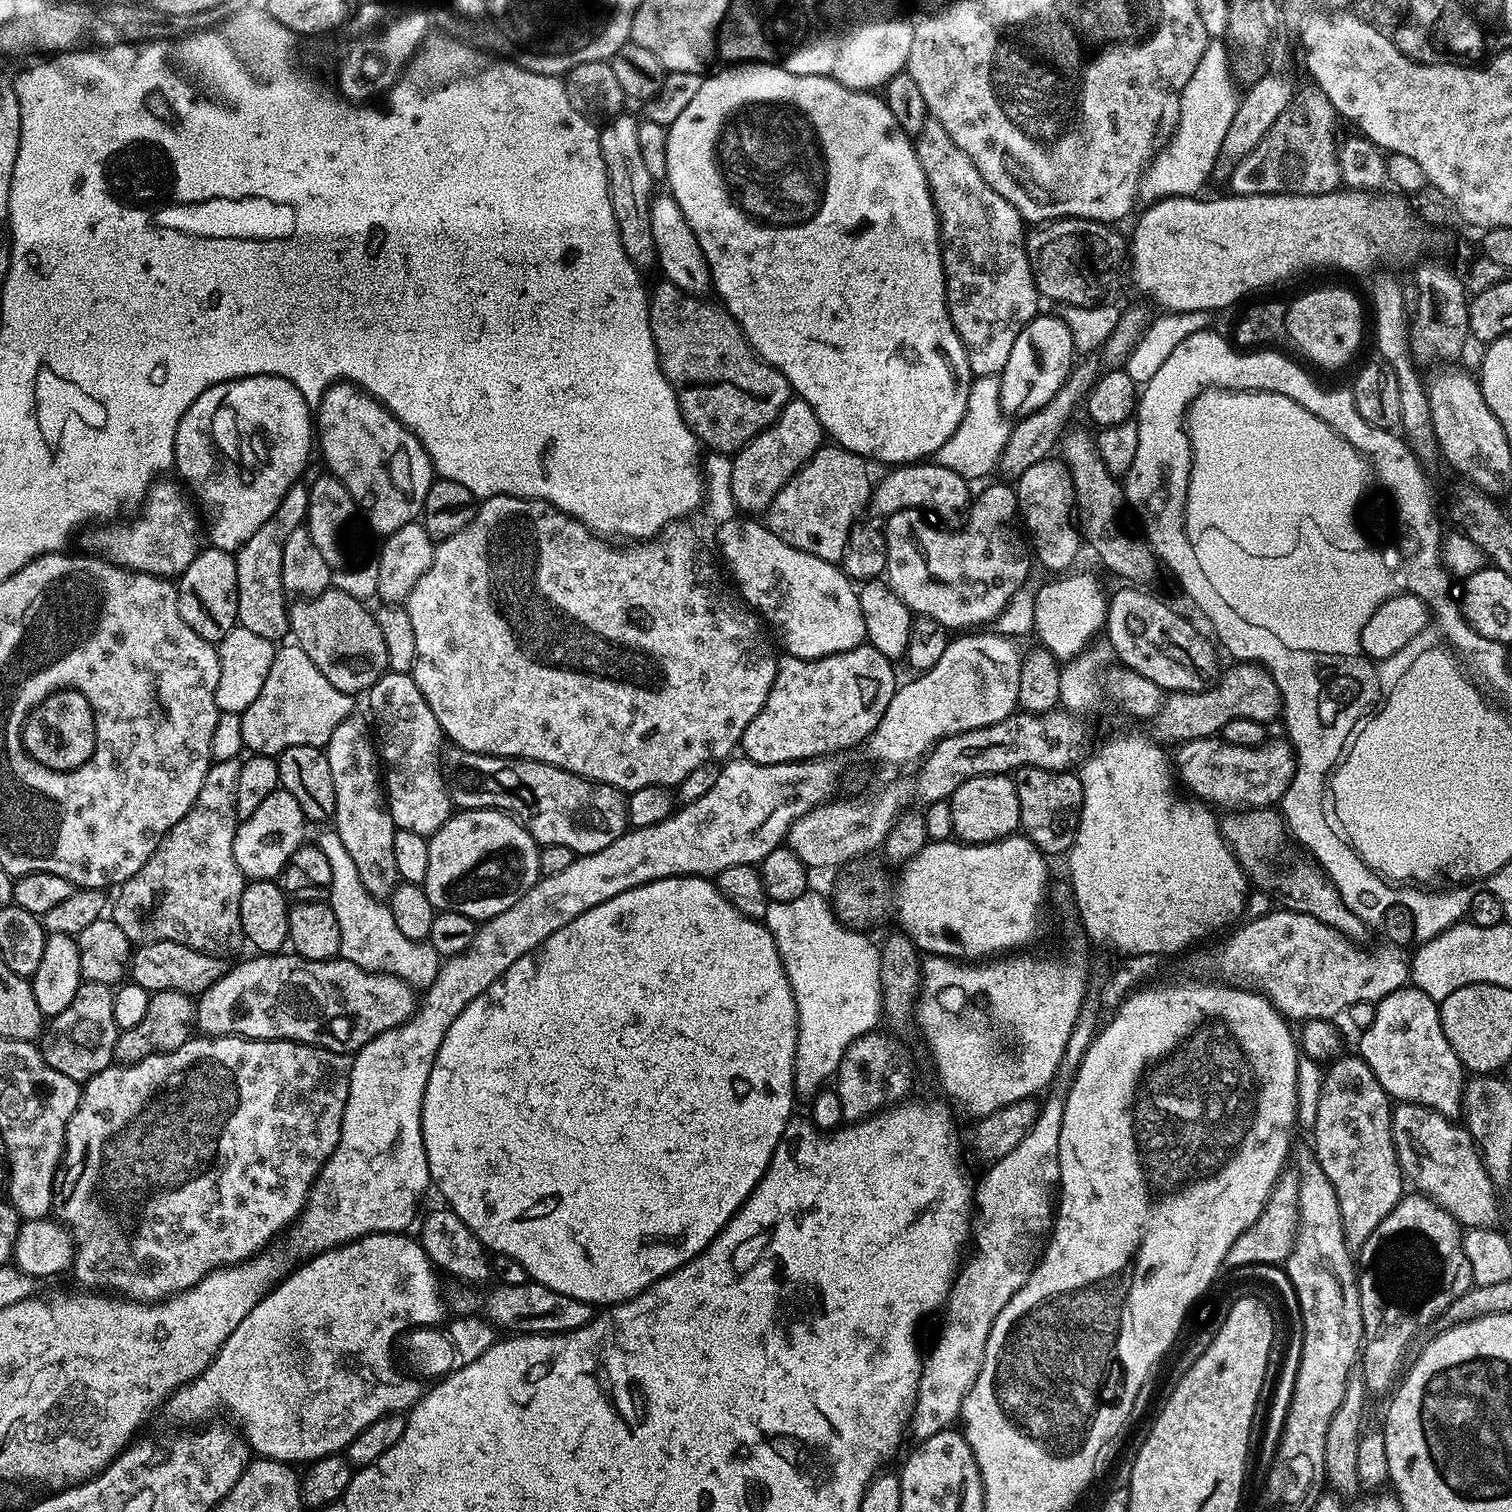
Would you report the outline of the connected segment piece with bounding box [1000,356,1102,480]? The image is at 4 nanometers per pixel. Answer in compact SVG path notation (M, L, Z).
M1086 356L1077 361L1072 368L1071 374L1068 375L1066 383L1059 388L1054 394L1054 398L1040 408L1032 415L1021 417L1014 425L1011 436L1008 439L1006 450L1003 451L1000 472L1007 479L1016 480L1028 468L1034 464L1049 459L1053 452L1057 449L1060 440L1067 429L1066 421L1068 421L1076 410L1076 405L1081 405L1087 393L1092 389L1093 385L1099 379L1102 372L1097 357Z

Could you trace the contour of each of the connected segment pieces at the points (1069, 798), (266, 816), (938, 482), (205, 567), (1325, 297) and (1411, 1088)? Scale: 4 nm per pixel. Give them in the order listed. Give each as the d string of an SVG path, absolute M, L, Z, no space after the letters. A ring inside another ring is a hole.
M1027 764L1025 768L1016 769L1014 779L1023 835L1033 840L1045 854L1067 853L1076 840L1084 805L1084 791L1079 775L1072 770L1059 772Z
M278 787L264 799L262 806L250 814L250 818L239 821L234 834L234 862L244 872L248 880L276 880L286 866L290 854L305 843L304 827L306 821L302 806L286 789Z
M917 462L893 467L885 471L881 480L875 481L870 501L871 511L876 511L881 518L893 516L907 508L919 508L925 513L937 512L944 522L956 520L959 516L967 517L974 504L974 492L971 492L969 481L962 474L954 474L946 466L935 462Z
M211 546L201 547L200 552L186 566L186 570L178 577L178 591L180 593L180 613L186 618L186 624L202 638L219 642L230 634L230 630L238 624L238 570L235 555L221 548Z
M1316 288L1313 292L1302 293L1296 301L1288 304L1286 330L1288 340L1300 347L1305 361L1313 360L1320 368L1340 368L1351 362L1352 355L1359 350L1364 340L1364 308L1359 298L1348 288Z
M1405 986L1382 998L1374 1010L1368 1029L1360 1036L1358 1055L1370 1066L1382 1090L1393 1101L1422 1104L1443 1116L1459 1117L1464 1107L1466 1069L1446 1042L1439 1003L1416 987Z

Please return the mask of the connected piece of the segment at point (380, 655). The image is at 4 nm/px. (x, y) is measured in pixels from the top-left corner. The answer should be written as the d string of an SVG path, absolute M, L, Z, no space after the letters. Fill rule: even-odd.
M329 586L317 596L297 599L290 608L290 632L295 643L326 674L330 686L349 694L367 693L389 671L386 642L368 604Z

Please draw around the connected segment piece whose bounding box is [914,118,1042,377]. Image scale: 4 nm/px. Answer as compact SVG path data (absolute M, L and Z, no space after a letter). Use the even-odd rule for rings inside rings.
M929 118L915 136L914 142L940 219L944 285L950 322L958 338L962 338L973 377L999 376L1010 358L1010 350L1014 347L1018 334L1022 334L1024 327L1041 311L1042 297L1032 277L1028 251L1024 249L1025 221L1021 220L1018 210L1014 210L1014 206L1010 206L1010 202L1006 202L1002 194L995 192L986 178L982 178L982 174L978 174L978 166L970 162L970 157L950 139L950 134L942 130L938 121Z

